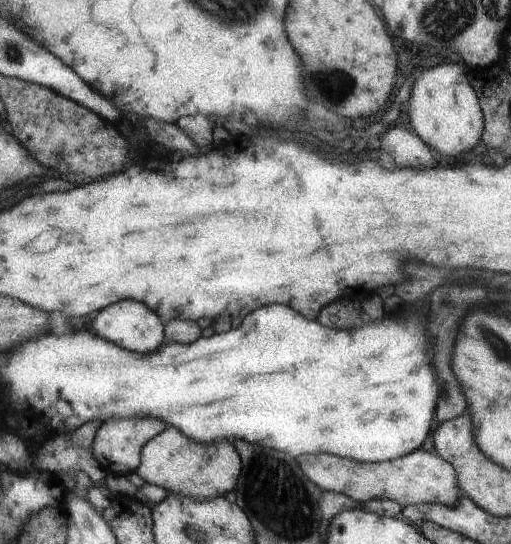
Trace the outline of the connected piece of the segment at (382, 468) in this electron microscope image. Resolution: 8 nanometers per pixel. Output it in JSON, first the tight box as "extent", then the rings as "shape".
{"extent":[295,448,464,507],"shape":[[[420,448],[383,463],[367,463],[329,454],[300,455],[295,460],[302,475],[320,490],[340,493],[361,504],[375,498],[388,499],[403,507],[422,503],[453,507],[464,496],[458,486],[455,468],[439,455],[429,454]]]}

